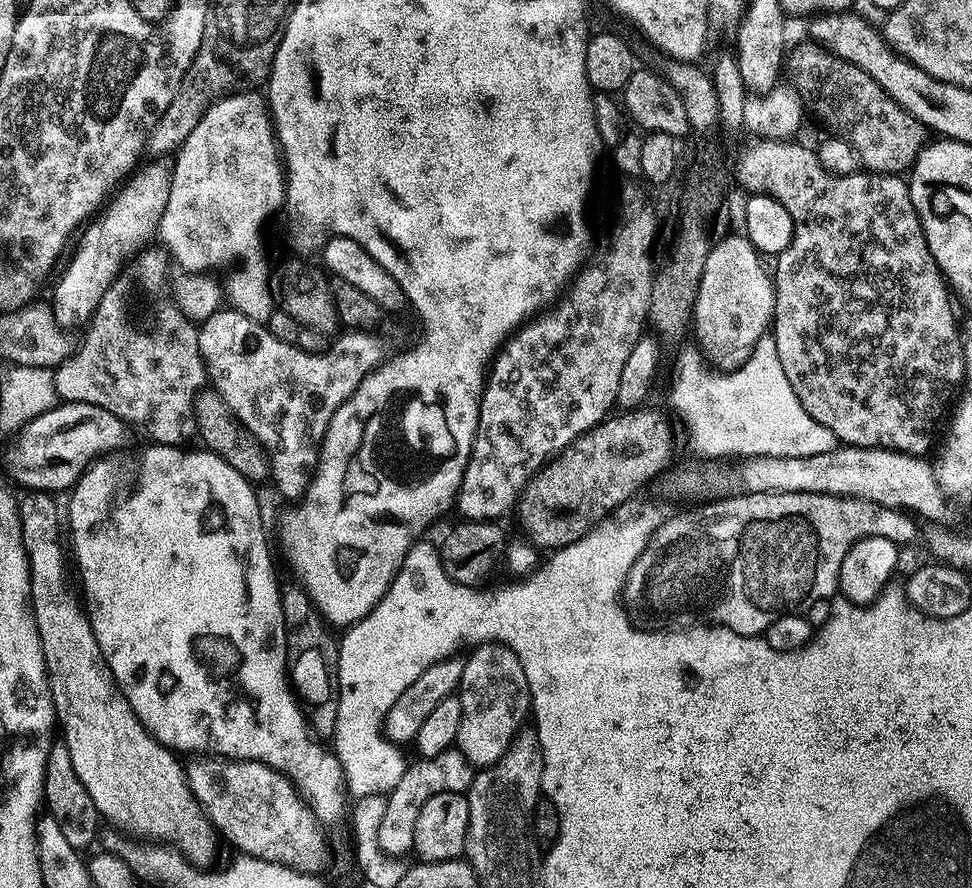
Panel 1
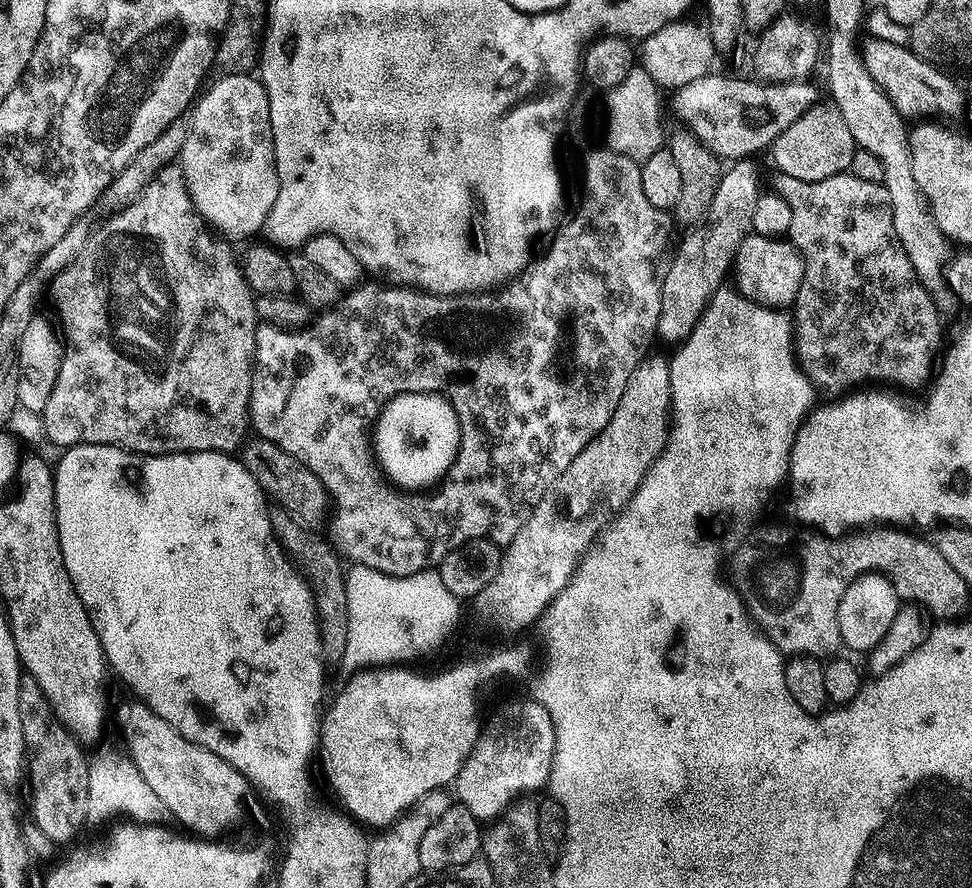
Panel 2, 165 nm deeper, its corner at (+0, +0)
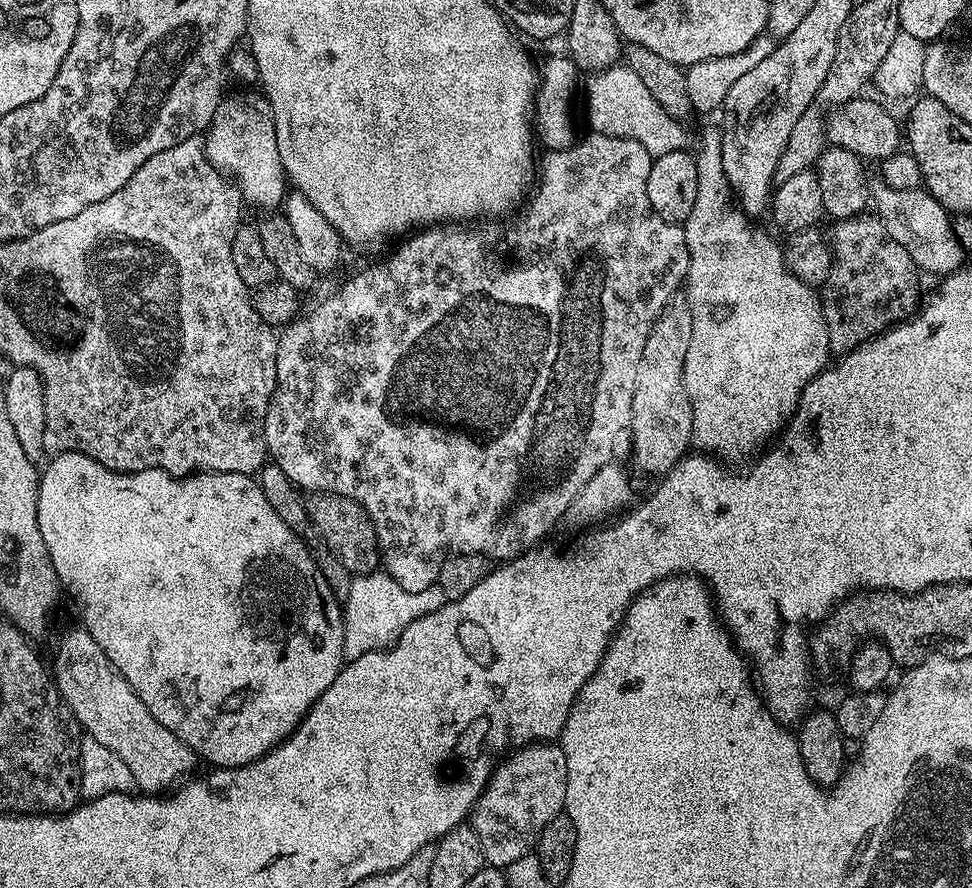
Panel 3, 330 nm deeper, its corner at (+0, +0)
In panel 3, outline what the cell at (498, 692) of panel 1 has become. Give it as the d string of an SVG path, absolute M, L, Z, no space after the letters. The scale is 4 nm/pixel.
M533 742L517 747L511 754L505 755L493 767L492 776L488 779L484 793L476 797L476 804L470 810L470 826L478 834L485 865L504 870L518 858L529 855L533 851L536 837L544 829L546 822L564 812L565 798L566 754L559 743Z

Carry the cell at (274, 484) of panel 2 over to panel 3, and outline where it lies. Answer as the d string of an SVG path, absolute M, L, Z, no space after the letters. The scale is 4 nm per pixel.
M312 494L307 497L308 522L324 539L329 553L342 562L342 566L352 574L367 574L381 567L380 548L376 544L376 531L372 519L358 503L345 496Z

